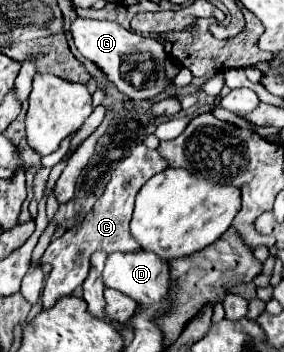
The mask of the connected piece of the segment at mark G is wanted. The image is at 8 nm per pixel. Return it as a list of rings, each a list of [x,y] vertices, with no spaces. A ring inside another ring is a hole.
[[[77,17],[75,23],[71,25],[71,35],[79,53],[91,63],[95,63],[97,69],[105,73],[107,81],[113,83],[131,101],[153,99],[171,85],[165,73],[167,51],[157,39],[127,31],[113,21],[95,21],[95,19],[81,19],[81,17]],[[125,55],[135,55],[135,59],[123,59]],[[121,63],[123,63],[123,69],[121,69]]]

